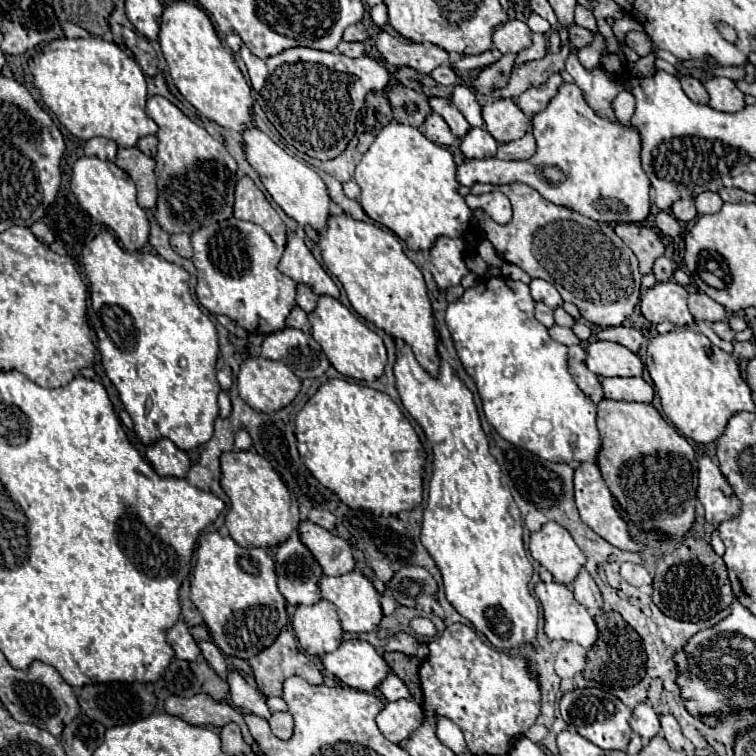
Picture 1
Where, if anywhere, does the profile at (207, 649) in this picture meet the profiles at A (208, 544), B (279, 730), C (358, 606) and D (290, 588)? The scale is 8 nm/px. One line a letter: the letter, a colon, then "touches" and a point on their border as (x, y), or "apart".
A: touches (219, 649)
B: apart
C: apart
D: apart

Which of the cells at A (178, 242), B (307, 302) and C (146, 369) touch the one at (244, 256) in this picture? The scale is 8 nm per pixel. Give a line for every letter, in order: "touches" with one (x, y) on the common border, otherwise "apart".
A: touches (191, 246)
B: touches (295, 295)
C: touches (198, 303)

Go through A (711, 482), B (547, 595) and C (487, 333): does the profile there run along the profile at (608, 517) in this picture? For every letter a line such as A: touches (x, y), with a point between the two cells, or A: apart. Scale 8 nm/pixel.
A: apart
B: apart
C: touches (588, 461)

